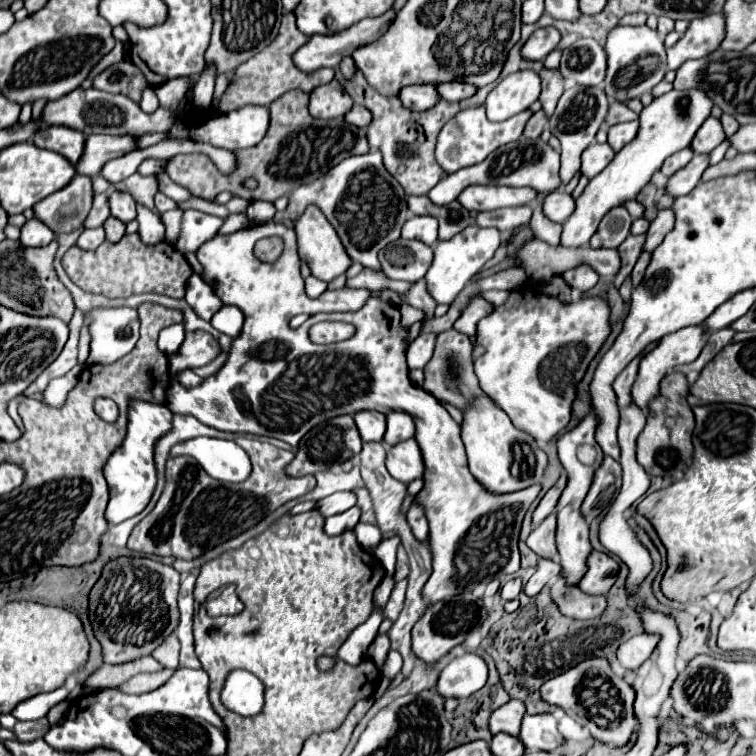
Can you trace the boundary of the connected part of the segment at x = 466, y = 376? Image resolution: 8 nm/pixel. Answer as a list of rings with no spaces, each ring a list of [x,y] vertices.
[[[454,329],[445,330],[437,334],[437,344],[435,344],[435,354],[429,360],[429,364],[425,366],[425,382],[423,382],[423,390],[431,392],[435,398],[445,400],[455,404],[457,408],[465,408],[465,404],[473,398],[483,394],[483,390],[477,384],[477,376],[473,372],[473,342],[469,336],[455,332]]]

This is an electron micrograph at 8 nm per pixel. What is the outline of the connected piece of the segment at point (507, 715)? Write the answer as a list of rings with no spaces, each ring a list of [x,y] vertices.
[[[513,698],[513,700],[509,700],[507,704],[503,704],[501,708],[497,708],[497,710],[491,714],[489,730],[491,730],[493,734],[507,732],[507,734],[511,734],[511,736],[519,736],[523,714],[525,714],[525,704],[521,704],[521,700],[515,700],[515,698]]]

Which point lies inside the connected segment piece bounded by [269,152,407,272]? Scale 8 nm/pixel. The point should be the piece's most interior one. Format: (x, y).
(367, 208)

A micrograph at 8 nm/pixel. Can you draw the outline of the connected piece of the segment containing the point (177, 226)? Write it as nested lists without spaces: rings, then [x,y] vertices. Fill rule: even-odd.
[[[171,210],[171,212],[161,214],[161,222],[167,228],[165,242],[175,244],[179,240],[179,234],[181,234],[181,216],[183,216],[183,210]]]

